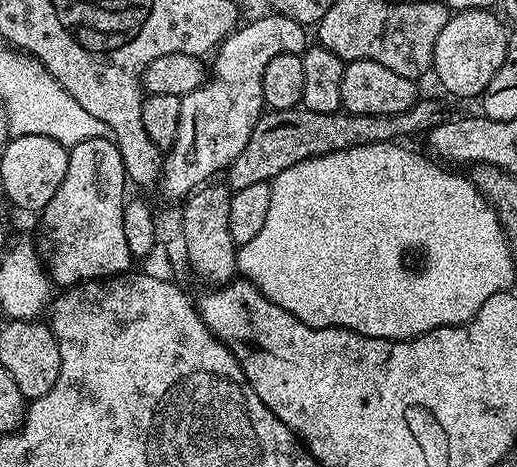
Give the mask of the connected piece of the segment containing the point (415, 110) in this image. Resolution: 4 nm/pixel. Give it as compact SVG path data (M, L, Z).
M417 98L415 105L393 115L350 115L341 109L334 113L314 113L303 109L290 111L265 110L246 141L246 149L234 157L226 172L226 183L232 191L247 189L259 183L271 184L290 165L298 165L326 153L350 149L358 145L374 145L404 141L407 135L420 135L432 131L445 122L444 107L436 99Z

